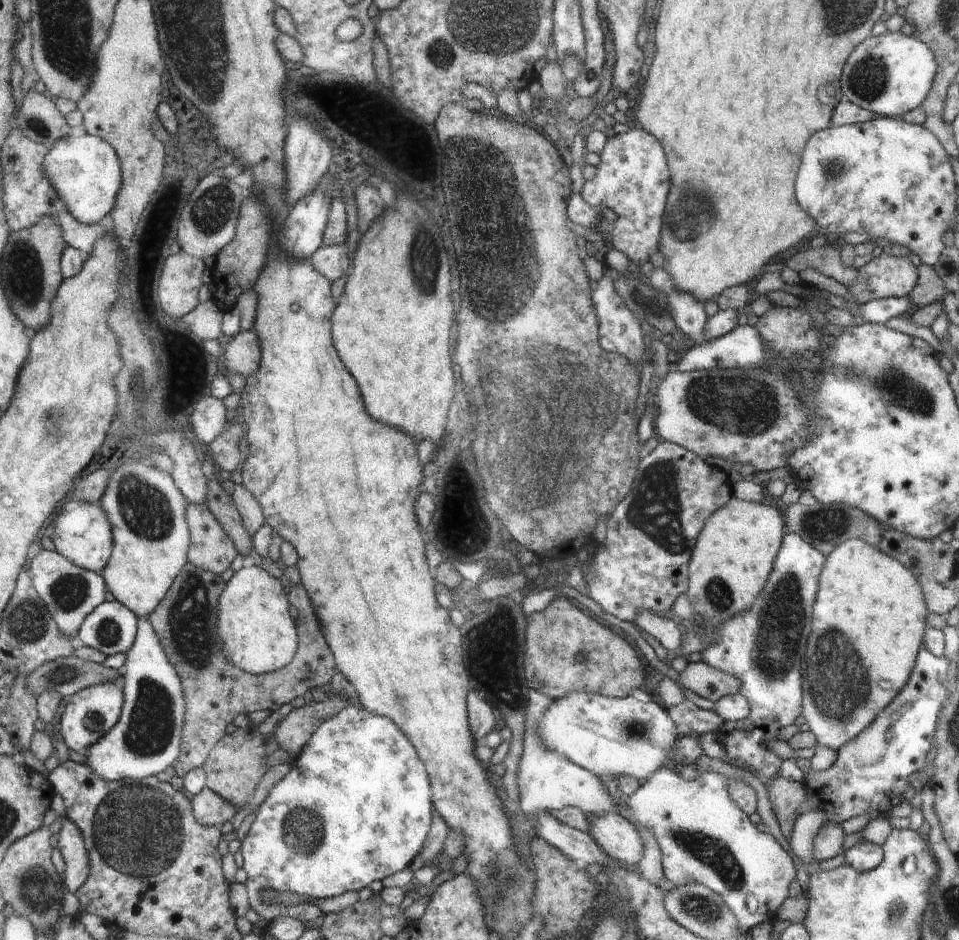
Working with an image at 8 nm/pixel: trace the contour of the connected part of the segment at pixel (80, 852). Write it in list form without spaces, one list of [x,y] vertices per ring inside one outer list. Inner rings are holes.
[[[60,793],[52,800],[52,808],[62,818],[62,828],[57,836],[57,845],[66,860],[65,883],[70,892],[77,893],[90,878],[91,858],[82,829],[68,818],[65,801]]]

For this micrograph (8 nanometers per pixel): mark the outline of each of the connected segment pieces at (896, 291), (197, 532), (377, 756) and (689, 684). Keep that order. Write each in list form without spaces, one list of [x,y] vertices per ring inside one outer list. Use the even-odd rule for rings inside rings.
[[[890,248],[880,257],[874,257],[866,265],[859,268],[858,280],[849,288],[855,300],[859,303],[867,303],[886,297],[907,297],[917,285],[918,272],[916,266],[908,260],[908,257],[890,255]]]
[[[190,503],[189,508],[186,509],[186,518],[190,534],[192,534],[192,544],[189,546],[189,562],[193,563],[194,566],[201,567],[202,570],[217,575],[222,574],[226,568],[230,568],[232,560],[238,556],[236,546],[213,512],[204,503]]]
[[[346,705],[314,731],[308,746],[294,760],[288,774],[259,804],[256,818],[241,841],[250,908],[260,915],[260,919],[269,922],[278,917],[296,917],[309,924],[316,900],[340,896],[348,890],[360,892],[370,882],[382,881],[406,867],[414,867],[417,855],[424,849],[432,830],[432,816],[436,816],[430,796],[426,768],[394,722],[370,714],[365,708]],[[260,890],[292,892],[302,896],[302,902],[296,906],[262,904]]]
[[[704,661],[689,662],[679,675],[680,688],[690,689],[714,703],[726,695],[738,693],[741,689],[741,683],[734,675],[716,670]]]

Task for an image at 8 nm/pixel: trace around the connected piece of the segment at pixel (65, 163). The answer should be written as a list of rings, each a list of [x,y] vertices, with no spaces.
[[[70,134],[59,140],[45,160],[45,171],[55,184],[70,212],[86,225],[108,222],[116,208],[124,185],[124,172],[118,151],[106,139],[91,135]]]

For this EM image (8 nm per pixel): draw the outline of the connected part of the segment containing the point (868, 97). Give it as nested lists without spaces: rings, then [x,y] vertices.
[[[886,31],[883,35],[866,38],[845,62],[845,72],[841,78],[845,99],[869,110],[874,116],[903,118],[906,113],[922,105],[929,96],[929,90],[933,88],[933,80],[937,74],[935,52],[933,48],[926,46],[926,43],[900,31]]]

